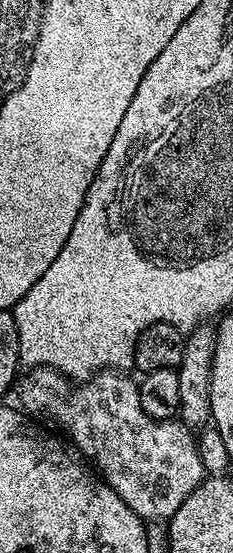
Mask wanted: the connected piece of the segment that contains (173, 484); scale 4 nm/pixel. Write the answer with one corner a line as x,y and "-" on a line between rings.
32,368
17,381
16,404
31,418
59,424
69,443
143,522
166,522
202,484
198,442
181,419
152,420
144,414
138,385
126,376
122,370
103,370
89,380
75,382
55,368

